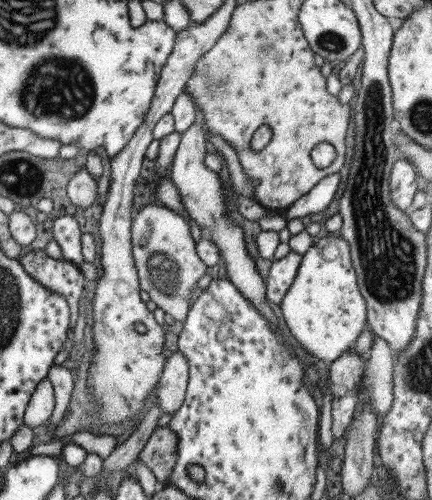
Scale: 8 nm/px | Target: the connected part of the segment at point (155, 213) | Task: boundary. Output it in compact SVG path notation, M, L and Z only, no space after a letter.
M150 203L133 216L131 227L132 254L137 268L140 282L140 290L146 291L165 313L169 313L177 322L185 321L189 308L191 307L191 296L198 284L198 281L212 269L205 265L205 262L197 256L195 250L196 241L192 238L189 225L185 222L182 213L173 212L160 203Z

